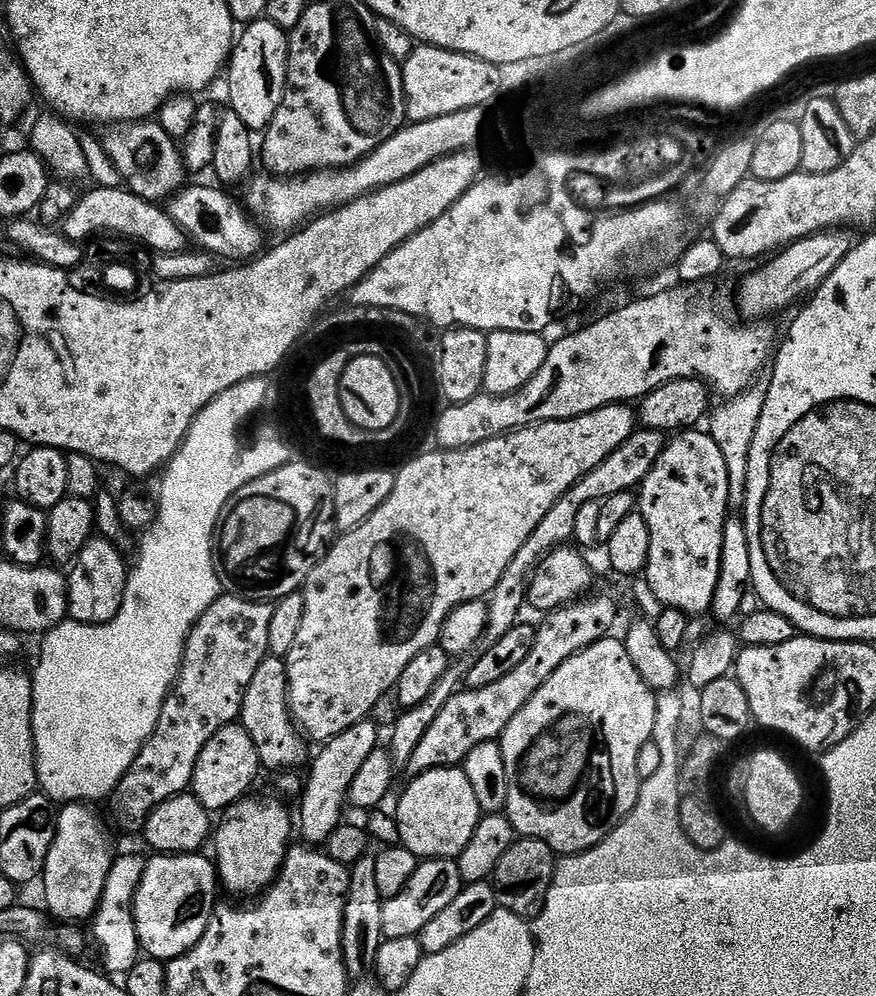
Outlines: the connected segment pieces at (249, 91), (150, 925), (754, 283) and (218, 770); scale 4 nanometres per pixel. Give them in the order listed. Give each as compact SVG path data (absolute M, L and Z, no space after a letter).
M267 18L252 21L243 29L244 33L239 33L232 49L231 57L226 65L226 77L228 76L228 100L231 111L246 122L246 126L253 130L263 130L268 123L278 114L278 106L282 106L282 98L286 94L288 85L288 41L289 33L285 29L274 26Z
M156 854L144 865L142 882L136 891L136 901L132 903L132 913L136 919L136 933L140 939L141 949L151 959L167 962L186 954L196 945L198 938L206 934L206 926L210 922L212 912L218 903L217 866L204 854L165 855Z
M829 230L807 236L787 245L779 254L773 255L765 268L752 272L740 284L740 293L734 299L739 315L748 322L764 322L768 316L776 316L787 310L791 304L799 305L805 298L811 297L830 278L830 274L850 254L854 239L848 230Z
M240 722L228 724L198 754L198 762L194 766L190 792L200 800L202 806L207 808L209 813L223 813L239 803L249 795L252 783L256 775L262 772L262 765L259 758L259 750L254 744L254 739L247 733Z

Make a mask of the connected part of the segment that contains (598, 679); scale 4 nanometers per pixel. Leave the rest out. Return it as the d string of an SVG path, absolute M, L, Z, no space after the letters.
M605 638L594 642L586 650L582 650L574 658L562 662L554 674L550 674L550 682L514 714L510 726L506 726L503 736L498 743L502 750L502 758L506 766L506 778L508 779L508 807L506 815L508 821L512 823L512 828L521 837L530 840L541 840L552 847L553 852L561 857L575 856L577 852L589 852L594 846L598 846L617 828L617 826L632 815L636 808L636 803L640 797L640 785L642 783L638 774L638 750L646 746L652 740L654 726L658 723L656 716L657 693L649 688L646 681L640 677L638 670L634 670L634 662L630 662L630 654L626 650L623 639Z

